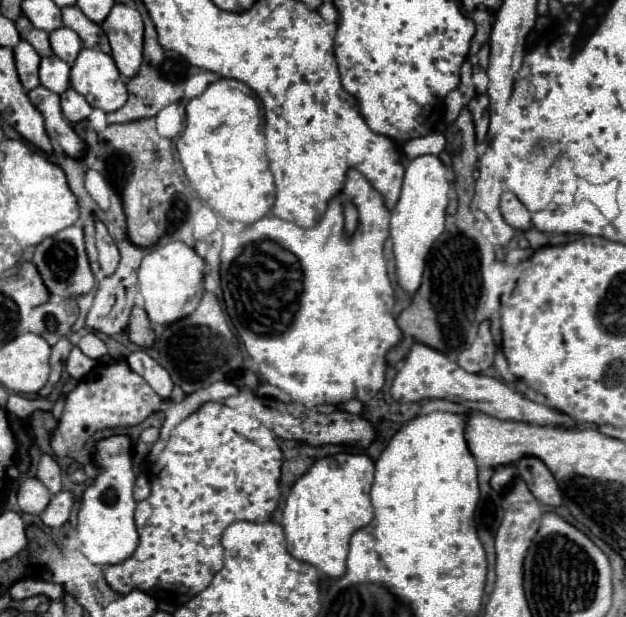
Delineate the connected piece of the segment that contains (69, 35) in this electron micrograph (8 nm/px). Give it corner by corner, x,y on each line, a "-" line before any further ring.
62,26
50,32
50,46
58,58
72,64
80,52
80,36
74,30

